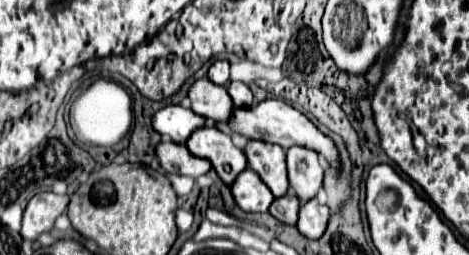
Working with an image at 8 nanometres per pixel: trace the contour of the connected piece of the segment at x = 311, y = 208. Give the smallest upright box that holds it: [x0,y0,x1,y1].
[297,199,329,239]

